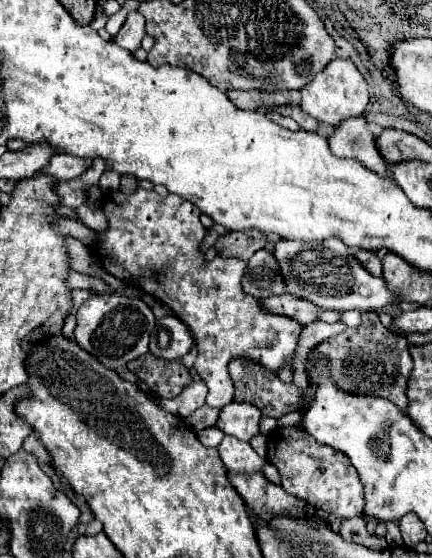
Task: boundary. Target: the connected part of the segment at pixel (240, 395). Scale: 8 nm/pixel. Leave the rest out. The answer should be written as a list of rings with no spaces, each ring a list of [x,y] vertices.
[[[238,357],[238,359],[230,361],[230,365],[228,365],[230,377],[234,381],[234,401],[256,405],[264,417],[272,417],[272,419],[280,419],[282,415],[292,413],[292,411],[302,413],[310,407],[310,401],[314,399],[314,385],[310,385],[306,391],[302,391],[296,385],[282,383],[276,373],[270,373],[270,369],[266,369],[262,365],[254,365],[252,369],[248,369],[244,363],[254,363],[254,361],[246,361],[246,359]]]

